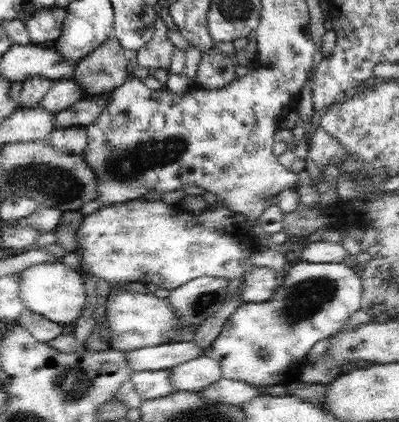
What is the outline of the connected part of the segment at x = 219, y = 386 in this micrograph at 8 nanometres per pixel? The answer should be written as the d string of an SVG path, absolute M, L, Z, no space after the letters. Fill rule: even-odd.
M223 378L209 385L201 393L203 398L209 402L221 402L236 406L241 406L260 395L257 386Z

